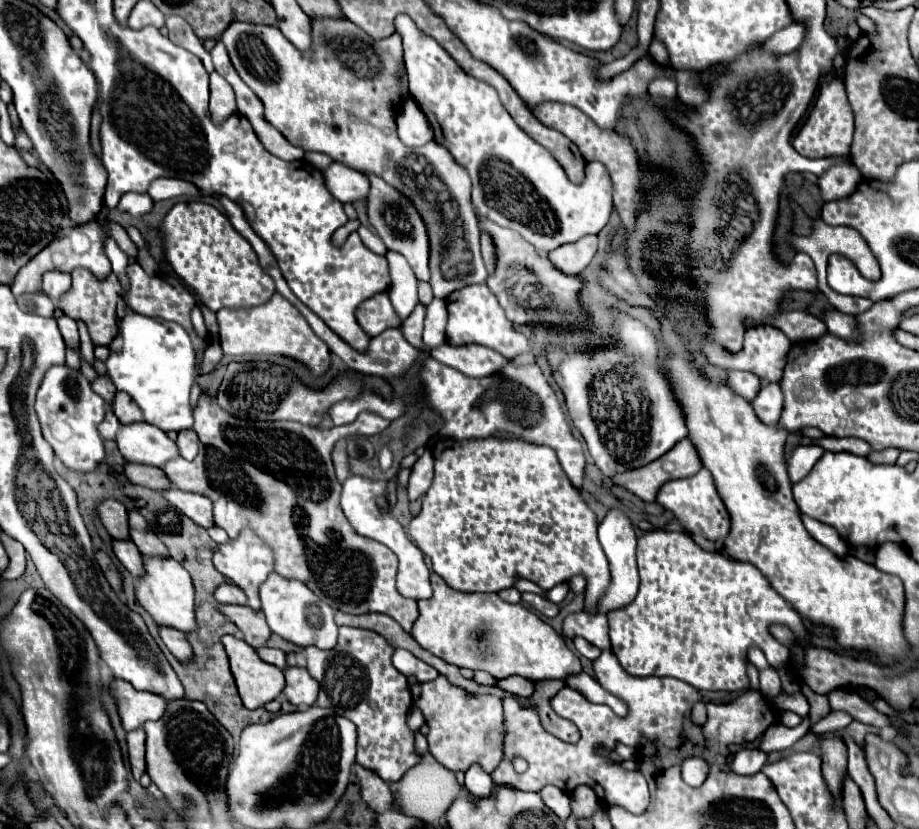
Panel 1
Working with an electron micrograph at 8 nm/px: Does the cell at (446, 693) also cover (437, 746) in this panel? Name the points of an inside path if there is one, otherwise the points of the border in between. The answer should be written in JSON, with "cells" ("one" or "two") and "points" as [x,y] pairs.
{"cells":"one","points":[[453,741]]}

